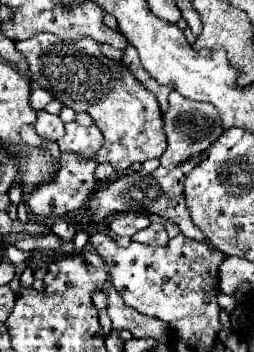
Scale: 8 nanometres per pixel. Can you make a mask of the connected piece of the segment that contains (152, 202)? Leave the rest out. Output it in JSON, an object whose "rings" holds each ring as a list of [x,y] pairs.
{"rings":[[[196,155],[196,157],[192,157],[192,159],[184,161],[184,163],[180,163],[174,169],[158,167],[150,175],[146,171],[132,171],[132,173],[116,179],[110,185],[104,185],[88,201],[90,219],[92,221],[102,221],[110,213],[154,213],[154,215],[160,215],[162,219],[174,221],[186,237],[196,239],[196,241],[204,241],[204,235],[200,233],[200,229],[196,229],[196,225],[192,225],[192,219],[190,219],[188,211],[186,211],[184,195],[182,195],[188,171],[192,171],[196,165],[200,165],[200,155]]]}

